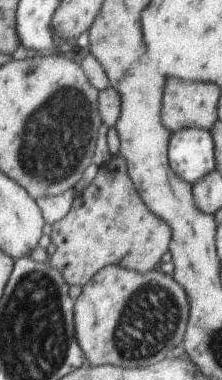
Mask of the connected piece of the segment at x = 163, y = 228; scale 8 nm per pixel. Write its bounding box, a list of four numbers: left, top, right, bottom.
[50,156,173,288]

